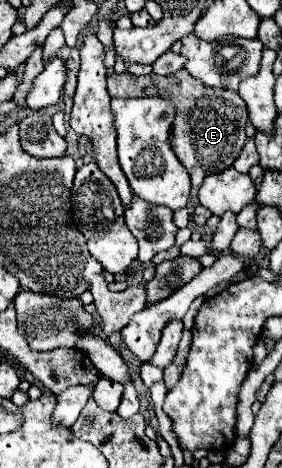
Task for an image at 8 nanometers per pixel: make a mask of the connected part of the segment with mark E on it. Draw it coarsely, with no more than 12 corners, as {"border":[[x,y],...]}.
{"border":[[107,77],[111,97],[163,97],[191,187],[229,169],[245,143],[239,93],[169,77]]}

